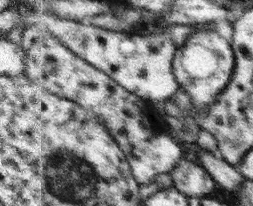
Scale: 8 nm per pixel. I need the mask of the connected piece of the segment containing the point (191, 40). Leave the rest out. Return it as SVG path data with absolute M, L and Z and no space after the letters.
M208 29L195 31L187 37L185 44L175 54L173 71L175 78L186 92L191 102L199 108L207 108L217 100L222 90L232 80L236 57L232 45L224 36Z

